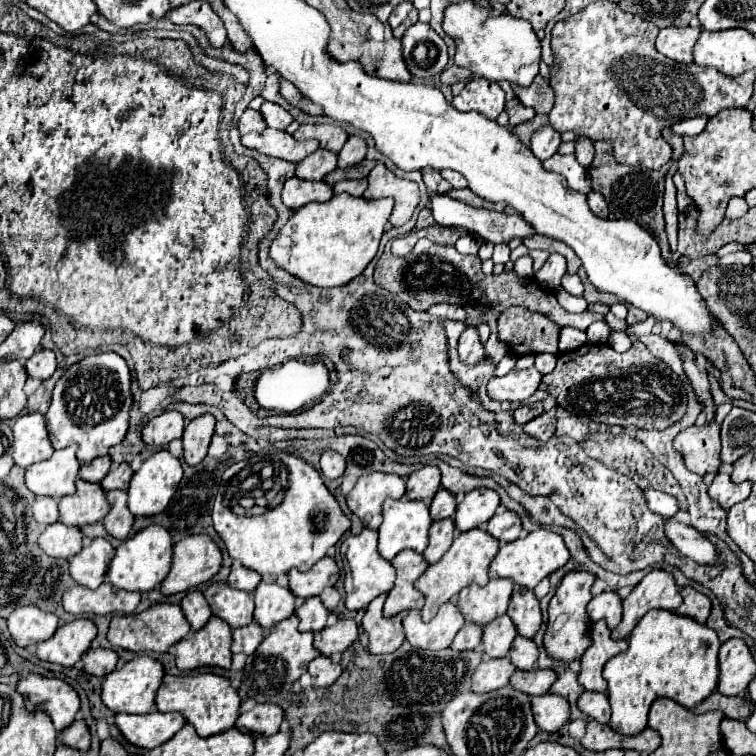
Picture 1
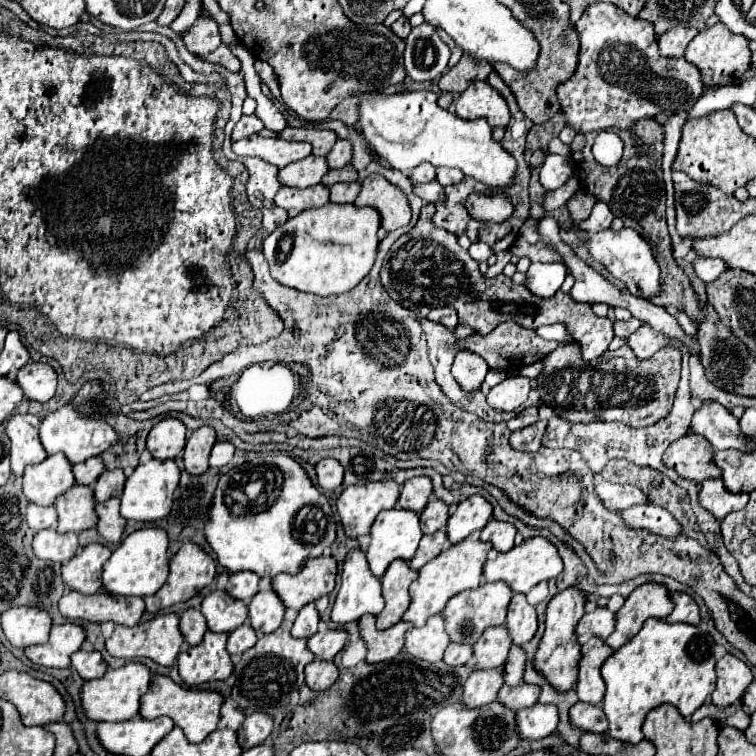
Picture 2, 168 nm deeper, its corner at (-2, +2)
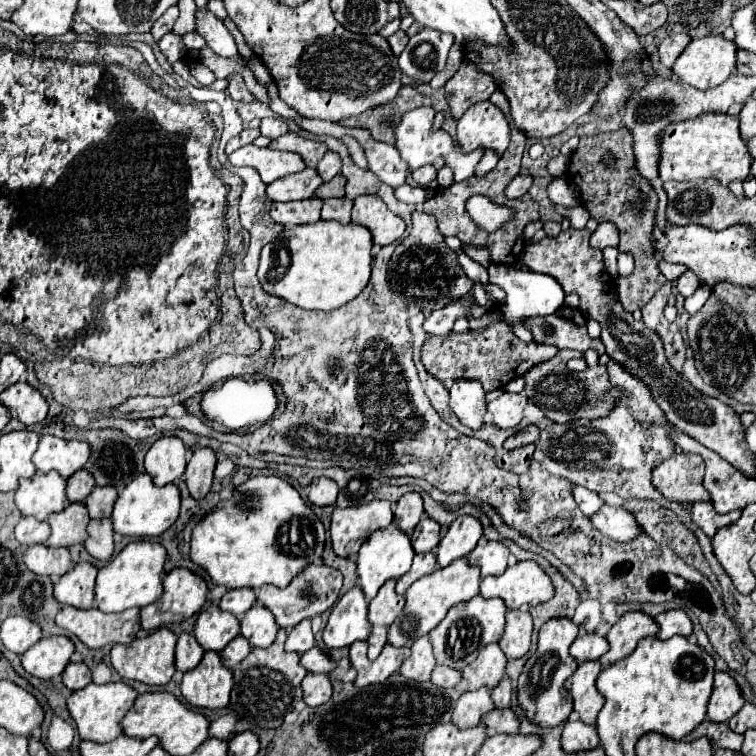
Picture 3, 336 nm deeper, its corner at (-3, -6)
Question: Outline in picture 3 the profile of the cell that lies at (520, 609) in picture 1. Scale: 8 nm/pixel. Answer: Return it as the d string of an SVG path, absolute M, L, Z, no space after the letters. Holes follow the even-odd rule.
M509 610L507 612L507 624L505 624L505 634L499 640L499 646L507 660L515 660L527 654L531 646L531 632L533 632L533 622L527 610Z

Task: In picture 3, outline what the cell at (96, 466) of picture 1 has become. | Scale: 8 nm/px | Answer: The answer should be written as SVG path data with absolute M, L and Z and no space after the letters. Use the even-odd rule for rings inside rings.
M79 470L67 480L67 500L69 502L83 502L85 496L91 494L93 488L95 488L93 476L87 470Z

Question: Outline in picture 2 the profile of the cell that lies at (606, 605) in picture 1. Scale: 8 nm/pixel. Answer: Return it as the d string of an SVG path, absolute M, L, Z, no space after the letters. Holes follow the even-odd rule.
M596 606L592 612L584 614L576 626L576 634L592 634L606 640L616 624L616 612L610 612L606 606Z

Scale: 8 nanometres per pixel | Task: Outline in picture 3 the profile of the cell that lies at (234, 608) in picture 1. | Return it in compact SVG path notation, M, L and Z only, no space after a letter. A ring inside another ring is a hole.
M209 606L199 614L193 636L203 650L221 652L235 636L239 636L239 620L219 606Z

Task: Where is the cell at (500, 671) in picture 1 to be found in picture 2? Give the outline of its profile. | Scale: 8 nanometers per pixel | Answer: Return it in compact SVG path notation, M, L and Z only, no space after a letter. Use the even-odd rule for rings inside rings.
M474 668L474 672L468 676L468 680L464 684L462 702L470 708L490 704L496 698L502 684L504 684L502 668L494 668L494 670L492 668L490 670Z

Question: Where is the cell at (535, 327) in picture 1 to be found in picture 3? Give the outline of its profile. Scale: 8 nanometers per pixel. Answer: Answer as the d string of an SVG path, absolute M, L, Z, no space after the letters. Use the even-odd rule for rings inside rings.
M489 324L485 330L469 330L463 334L451 332L447 336L429 336L421 346L421 362L425 370L439 382L479 380L485 392L503 388L509 380L523 376L531 366L545 362L557 354L557 348L537 342L521 342L507 324Z

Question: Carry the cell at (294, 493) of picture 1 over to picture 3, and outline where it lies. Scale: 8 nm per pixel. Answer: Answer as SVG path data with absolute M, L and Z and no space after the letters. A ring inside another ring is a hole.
M255 476L245 484L237 486L233 498L219 502L217 508L207 514L199 524L195 524L191 532L191 560L207 570L211 582L217 586L233 588L261 588L265 584L287 586L293 576L297 576L307 564L321 562L321 552L325 546L325 530L321 520L311 512L311 508L303 502L299 492L279 476Z

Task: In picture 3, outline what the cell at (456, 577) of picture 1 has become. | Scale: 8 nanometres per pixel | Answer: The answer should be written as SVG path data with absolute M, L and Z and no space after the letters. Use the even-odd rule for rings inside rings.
M459 558L453 564L449 564L447 568L439 568L433 574L423 576L423 580L417 580L405 592L405 608L395 618L395 622L391 624L391 628L387 632L387 642L391 646L407 646L407 648L411 648L411 644L419 636L427 636L445 618L447 610L453 604L467 602L473 596L477 596L479 594L479 582L481 582L479 568L477 566L469 566L467 558Z

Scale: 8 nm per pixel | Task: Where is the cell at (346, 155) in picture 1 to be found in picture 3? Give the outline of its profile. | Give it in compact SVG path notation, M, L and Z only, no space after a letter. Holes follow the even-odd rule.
M327 152L327 154L319 160L319 164L317 164L315 170L317 170L319 176L323 178L323 182L329 182L333 176L339 174L339 170L341 170L341 158L339 158L335 152Z

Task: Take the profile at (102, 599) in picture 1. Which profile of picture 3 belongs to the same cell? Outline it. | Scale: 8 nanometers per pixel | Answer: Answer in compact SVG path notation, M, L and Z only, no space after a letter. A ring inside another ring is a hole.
M65 606L55 624L71 634L75 634L87 648L103 648L107 644L131 644L133 636L137 634L139 626L139 608L131 608L121 614L105 614L97 608L91 610L77 610ZM121 620L123 628L113 630L113 622Z

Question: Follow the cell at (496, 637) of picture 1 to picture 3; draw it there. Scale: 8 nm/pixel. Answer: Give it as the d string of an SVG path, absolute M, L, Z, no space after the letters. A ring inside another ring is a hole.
M499 644L485 646L477 660L461 670L463 680L467 680L467 690L477 690L483 686L495 688L495 684L499 684L499 680L505 676L505 666L507 658L503 656Z

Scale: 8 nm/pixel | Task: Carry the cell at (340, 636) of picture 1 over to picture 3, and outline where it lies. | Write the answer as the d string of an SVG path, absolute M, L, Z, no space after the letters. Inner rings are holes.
M311 648L311 652L305 652L299 664L311 674L329 674L335 668L335 662L319 648Z

